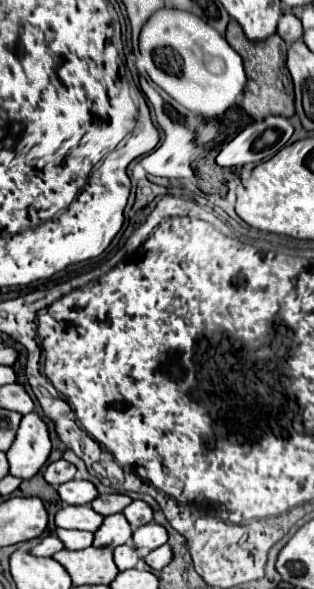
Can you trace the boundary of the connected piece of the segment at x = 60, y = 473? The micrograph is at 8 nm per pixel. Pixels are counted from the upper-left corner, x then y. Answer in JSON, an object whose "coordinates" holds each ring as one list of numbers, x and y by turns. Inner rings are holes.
{"coordinates":[[61,458,61,460,57,460,57,462,53,462,53,464,49,464,49,466,47,466,47,470,45,470,43,478,45,478,53,488,57,488,59,484,73,480,73,478,75,478,75,472,77,472,77,470,75,470,75,466]]}

